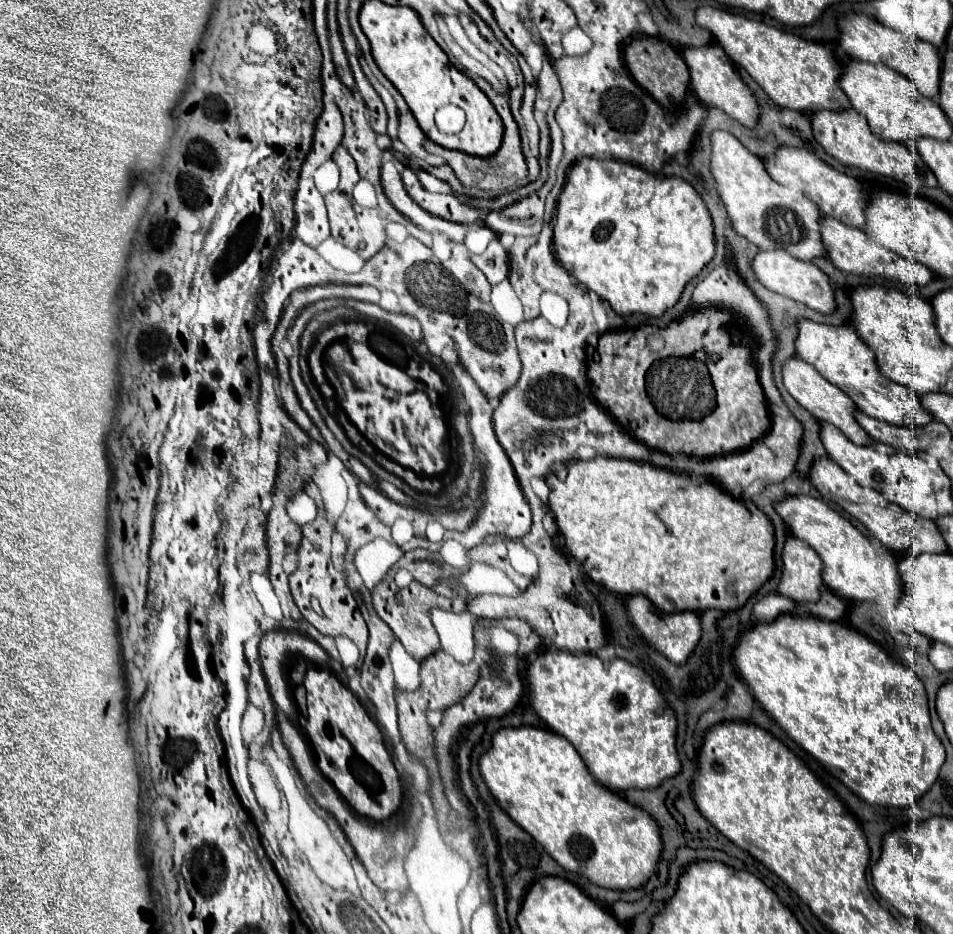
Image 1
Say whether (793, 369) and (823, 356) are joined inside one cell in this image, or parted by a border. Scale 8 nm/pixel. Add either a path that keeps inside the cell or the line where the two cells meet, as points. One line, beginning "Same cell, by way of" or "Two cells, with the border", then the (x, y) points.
Two cells, with the border (795, 355), (816, 368), (826, 380), (845, 390), (846, 394), (851, 396), (852, 400), (856, 403), (859, 411)

